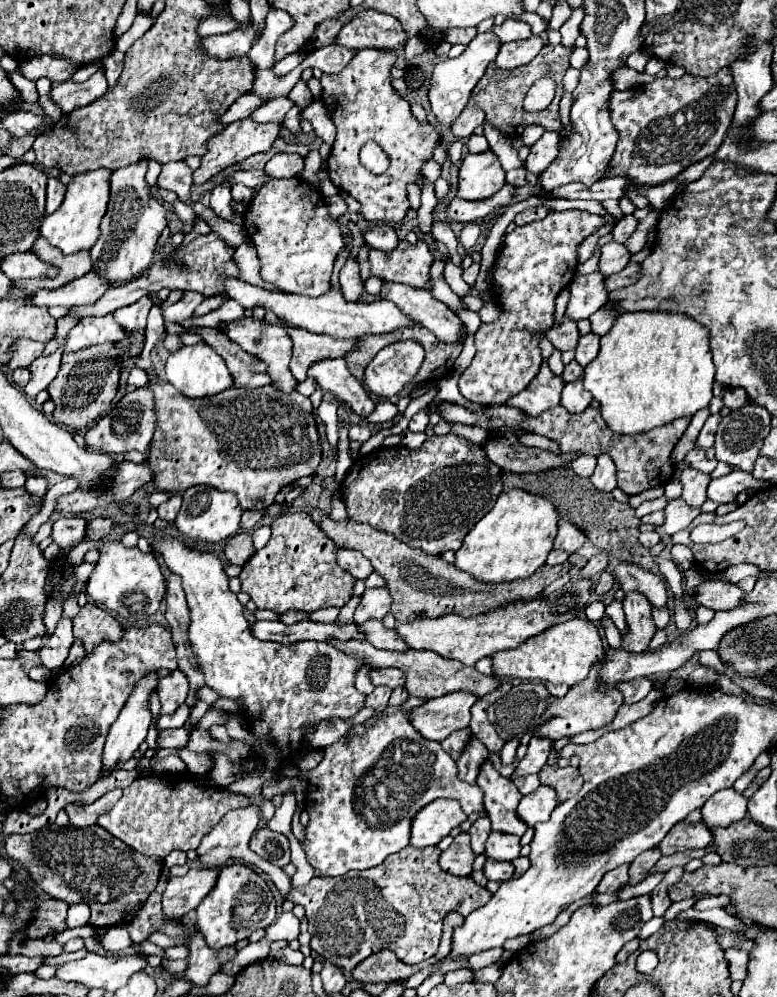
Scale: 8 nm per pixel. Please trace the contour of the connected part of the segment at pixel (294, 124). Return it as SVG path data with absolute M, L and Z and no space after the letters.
M294 105L294 107L290 109L290 113L286 113L286 127L288 127L292 133L302 133L298 115L300 115L300 107L298 107L298 105Z

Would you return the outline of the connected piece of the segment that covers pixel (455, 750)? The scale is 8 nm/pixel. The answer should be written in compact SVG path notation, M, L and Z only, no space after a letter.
M466 727L466 729L454 731L454 733L452 733L450 737L446 737L446 741L442 741L440 745L442 745L442 749L444 749L444 751L454 759L454 761L458 761L460 755L462 755L462 751L466 749L470 737L472 737L470 727Z

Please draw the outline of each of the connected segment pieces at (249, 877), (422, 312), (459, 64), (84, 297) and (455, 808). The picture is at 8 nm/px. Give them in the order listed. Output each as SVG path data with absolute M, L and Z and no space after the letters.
M244 863L222 867L214 889L204 897L204 901L196 909L196 925L198 929L202 929L202 935L206 937L206 943L212 949L234 945L250 937L250 933L254 933L256 929L270 927L274 921L276 921L276 901L268 881L252 865Z
M384 283L380 299L392 301L408 319L432 331L438 341L444 343L464 343L460 317L442 301L434 299L430 291L410 289L398 283Z
M486 31L486 33L482 33L482 35L476 35L476 37L468 43L466 51L464 51L460 57L456 57L456 59L444 59L444 61L440 61L440 63L434 67L434 73L432 73L432 77L430 77L428 99L430 99L430 105L432 105L432 113L436 115L436 119L438 119L442 125L450 127L452 121L458 117L458 111L464 109L464 105L466 105L466 101L468 101L468 97L470 97L474 85L476 85L476 83L480 81L480 77L484 75L488 63L496 59L496 55L498 55L498 51L500 51L500 45L502 45L502 43L498 41L496 33L494 33L494 31Z
M88 273L80 279L74 279L58 289L38 289L32 297L26 299L28 305L34 307L74 307L74 305L88 305L98 301L98 297L102 297L102 293L106 293L106 289L110 289L112 285L106 285L106 281L102 281L102 277L98 277L96 273Z
M438 798L422 807L412 819L410 845L414 849L438 845L440 839L450 835L450 831L458 827L462 821L466 821L466 813L462 813L458 801Z

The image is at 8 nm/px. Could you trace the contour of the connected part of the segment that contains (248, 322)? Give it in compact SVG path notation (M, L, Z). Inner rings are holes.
M250 317L246 319L238 319L238 321L230 321L230 323L222 323L220 329L234 341L238 343L244 351L256 355L258 359L262 359L268 365L268 375L272 379L272 387L276 387L282 393L294 393L298 381L294 379L294 375L290 373L290 357L292 357L292 341L288 337L288 333L284 331L284 327L276 327L276 325L262 325L260 321L254 321Z

